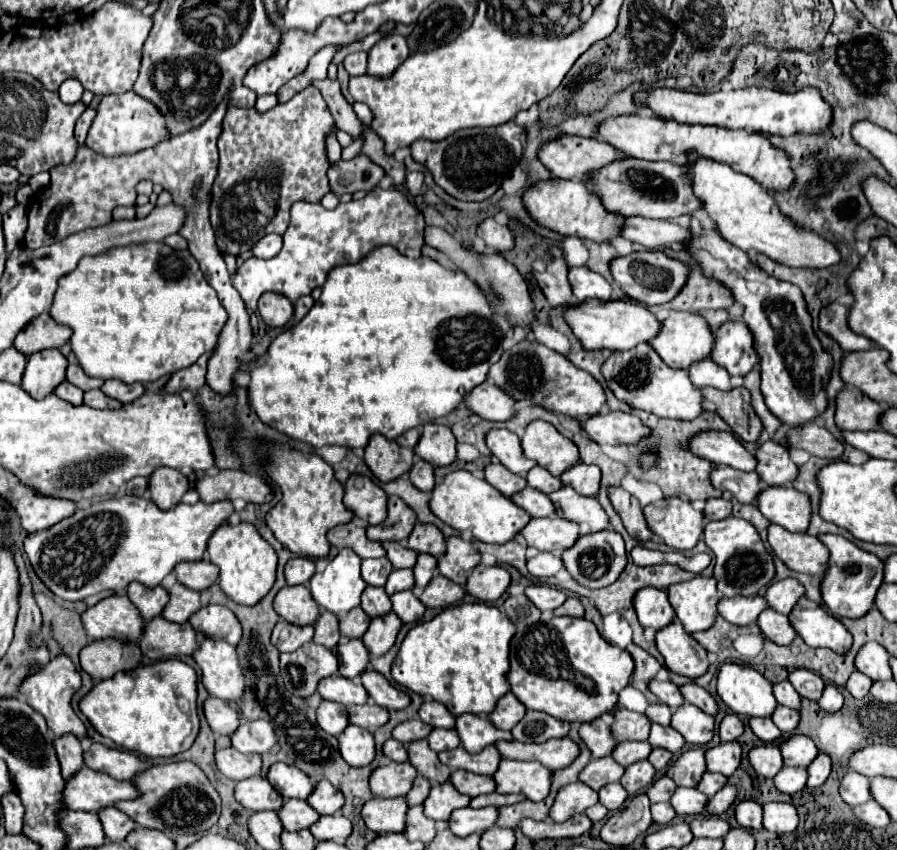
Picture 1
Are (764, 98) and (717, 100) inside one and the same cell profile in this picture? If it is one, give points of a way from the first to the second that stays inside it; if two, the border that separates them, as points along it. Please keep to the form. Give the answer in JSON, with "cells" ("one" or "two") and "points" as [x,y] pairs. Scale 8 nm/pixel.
{"cells":"one","points":[[741,102]]}

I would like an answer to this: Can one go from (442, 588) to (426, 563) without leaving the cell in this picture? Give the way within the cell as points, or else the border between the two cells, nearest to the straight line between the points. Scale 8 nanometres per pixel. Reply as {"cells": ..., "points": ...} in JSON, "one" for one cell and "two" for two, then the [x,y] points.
{"cells":"two","points":[[419,596],[421,592],[423,592],[423,590],[428,586],[428,583],[430,583],[430,581],[435,577],[435,574],[438,573]]}

